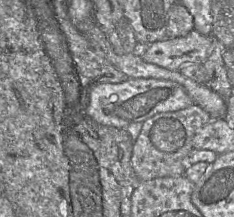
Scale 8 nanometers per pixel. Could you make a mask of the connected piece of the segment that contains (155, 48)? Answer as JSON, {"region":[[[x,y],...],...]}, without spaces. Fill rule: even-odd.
{"region":[[[195,29],[184,37],[165,38],[141,47],[144,61],[179,71],[187,64],[203,64],[210,54],[212,35],[202,35]]]}

